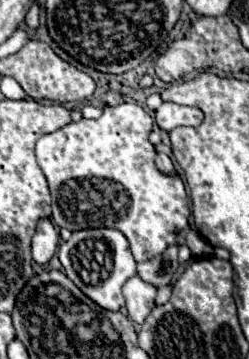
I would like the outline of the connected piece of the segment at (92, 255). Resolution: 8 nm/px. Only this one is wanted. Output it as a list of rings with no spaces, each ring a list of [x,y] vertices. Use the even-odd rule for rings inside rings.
[[[100,227],[74,231],[72,237],[60,245],[58,257],[68,279],[72,279],[76,287],[84,291],[84,295],[88,295],[102,309],[120,311],[120,307],[124,305],[122,285],[136,275],[136,261],[132,257],[128,239],[118,229]]]

